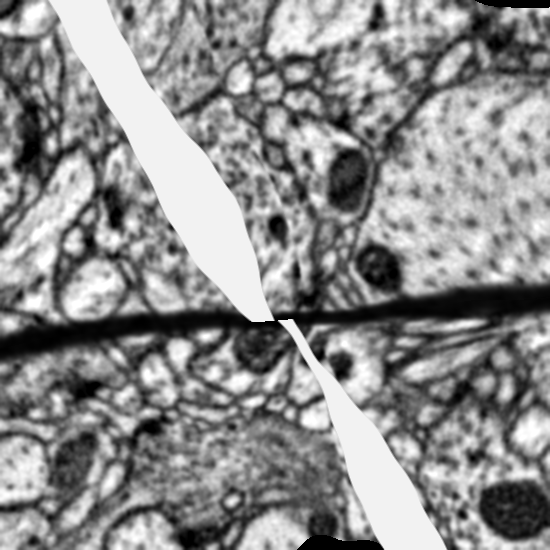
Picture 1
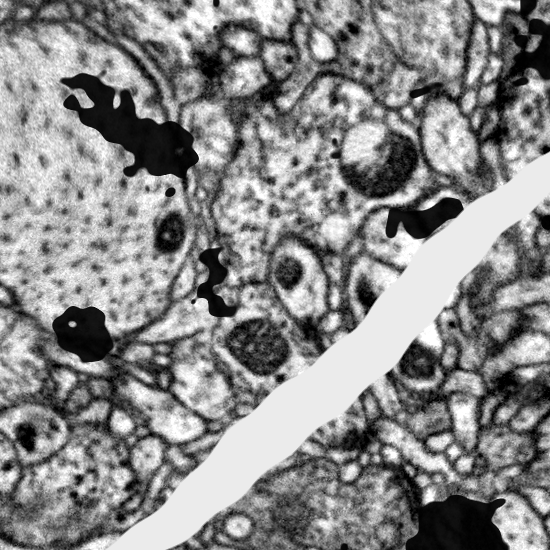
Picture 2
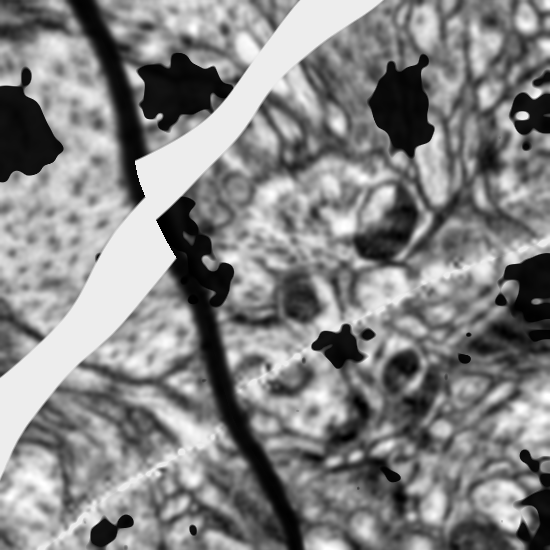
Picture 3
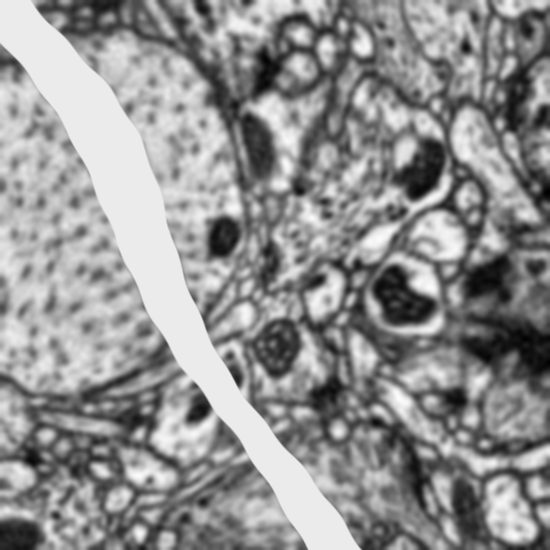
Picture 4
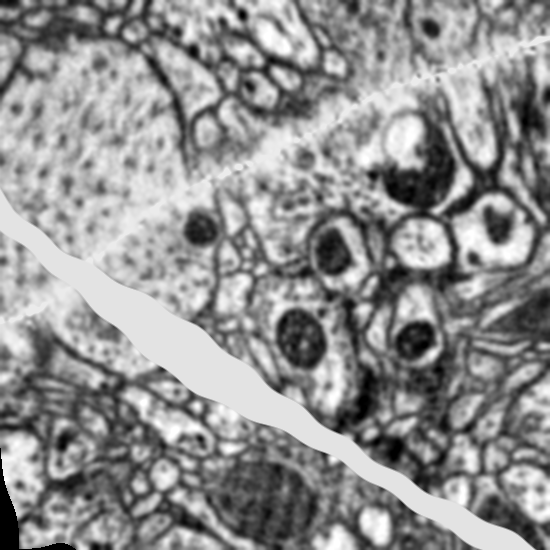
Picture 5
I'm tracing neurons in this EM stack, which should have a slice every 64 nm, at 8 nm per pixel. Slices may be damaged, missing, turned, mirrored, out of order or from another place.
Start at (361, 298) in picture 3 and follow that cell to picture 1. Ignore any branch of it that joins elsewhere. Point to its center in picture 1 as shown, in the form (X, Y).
(88, 293)

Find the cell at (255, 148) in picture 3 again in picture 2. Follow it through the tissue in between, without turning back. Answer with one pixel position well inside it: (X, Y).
(246, 77)

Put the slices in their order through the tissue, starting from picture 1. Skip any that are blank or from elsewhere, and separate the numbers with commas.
1, 4, 2, 5, 3

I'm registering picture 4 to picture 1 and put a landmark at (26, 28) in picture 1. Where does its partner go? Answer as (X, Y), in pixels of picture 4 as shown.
(516, 5)

